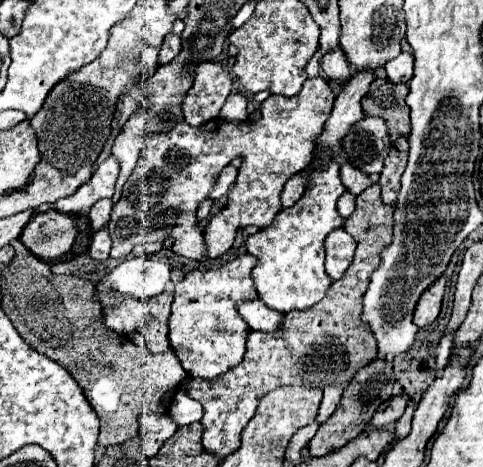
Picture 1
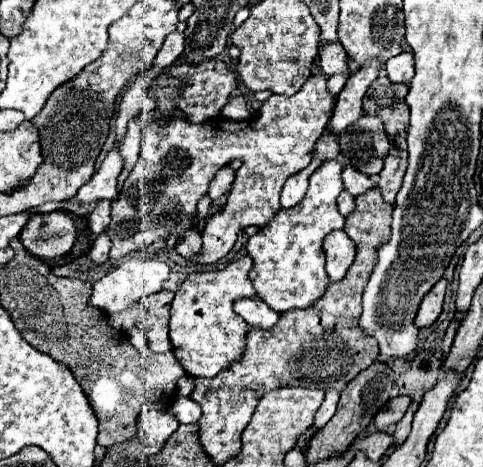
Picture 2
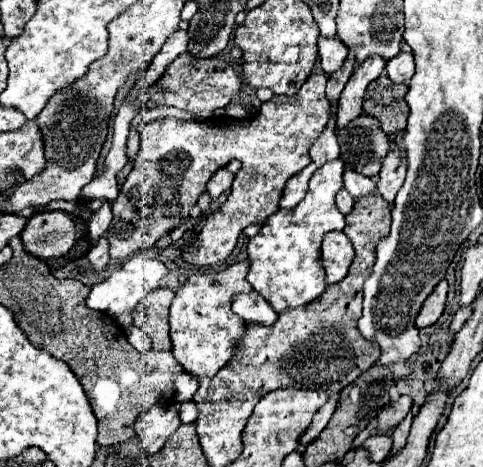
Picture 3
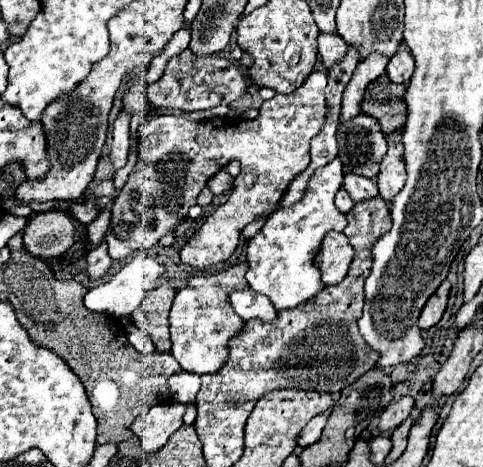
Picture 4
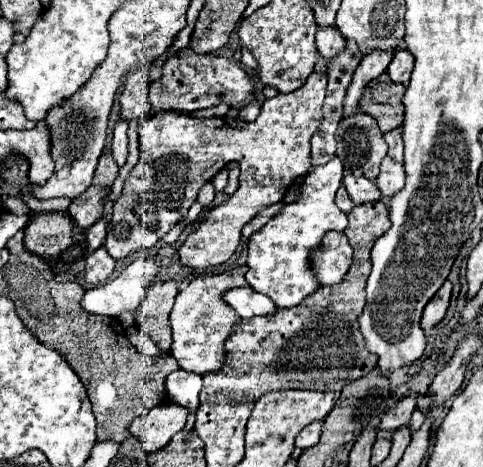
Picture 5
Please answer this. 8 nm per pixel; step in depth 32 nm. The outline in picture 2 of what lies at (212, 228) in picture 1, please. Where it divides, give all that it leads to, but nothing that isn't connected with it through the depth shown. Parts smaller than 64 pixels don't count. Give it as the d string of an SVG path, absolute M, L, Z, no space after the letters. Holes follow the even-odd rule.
M316 74L316 76L310 76L304 82L302 90L294 96L272 94L266 102L262 102L260 116L256 120L234 122L234 120L226 120L226 118L216 118L216 120L208 120L200 126L194 126L194 124L188 124L188 120L184 120L184 118L176 118L172 124L168 124L164 128L154 128L154 126L144 128L142 156L138 158L136 170L132 170L128 180L124 182L120 200L112 202L112 222L108 226L108 236L112 240L110 258L116 258L116 260L124 258L130 252L134 252L142 246L148 246L162 236L168 238L170 234L176 234L178 236L176 252L180 256L196 258L200 254L194 262L200 262L200 264L218 262L222 256L226 256L230 252L240 230L244 230L246 226L264 228L276 216L276 212L282 208L280 206L282 186L292 174L304 170L310 164L314 144L322 136L324 124L328 122L328 116L332 114L332 104L334 104L334 96L328 92L326 78L322 74ZM234 158L242 160L242 166L236 172L236 180L228 194L228 204L220 212L216 212L214 216L208 218L208 222L202 230L202 236L200 236L200 232L194 228L196 204L200 202L200 198L204 198L208 194L210 180L216 176L216 172Z

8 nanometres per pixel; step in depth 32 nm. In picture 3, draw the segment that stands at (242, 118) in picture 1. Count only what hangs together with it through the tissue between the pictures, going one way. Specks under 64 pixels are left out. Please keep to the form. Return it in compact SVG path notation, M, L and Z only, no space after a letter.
M230 102L226 106L226 116L234 118L234 120L240 120L240 118L248 118L248 112L246 112L246 108L240 102Z

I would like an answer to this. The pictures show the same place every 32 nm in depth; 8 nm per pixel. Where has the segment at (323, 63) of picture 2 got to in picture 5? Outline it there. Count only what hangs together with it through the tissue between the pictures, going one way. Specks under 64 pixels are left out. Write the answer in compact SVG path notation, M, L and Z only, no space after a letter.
M318 28L316 46L318 46L318 52L324 60L332 60L332 58L336 58L338 54L344 52L346 40L344 40L344 36L340 36L338 28L328 28L328 30Z

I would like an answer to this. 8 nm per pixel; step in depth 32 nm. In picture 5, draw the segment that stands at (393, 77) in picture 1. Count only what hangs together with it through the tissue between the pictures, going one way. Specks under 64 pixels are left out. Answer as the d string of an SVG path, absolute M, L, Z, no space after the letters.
M396 50L390 66L388 66L388 74L394 82L408 86L410 82L410 74L414 70L414 56L408 50Z

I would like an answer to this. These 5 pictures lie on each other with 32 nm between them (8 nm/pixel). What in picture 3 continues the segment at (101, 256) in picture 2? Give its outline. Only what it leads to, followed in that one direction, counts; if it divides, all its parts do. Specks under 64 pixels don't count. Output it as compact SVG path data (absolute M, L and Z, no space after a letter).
M102 236L102 238L100 238L96 244L94 244L94 248L88 252L88 260L92 262L92 268L94 268L96 272L104 270L104 268L106 268L106 264L110 262L108 248L110 248L108 238L106 238L106 236Z

